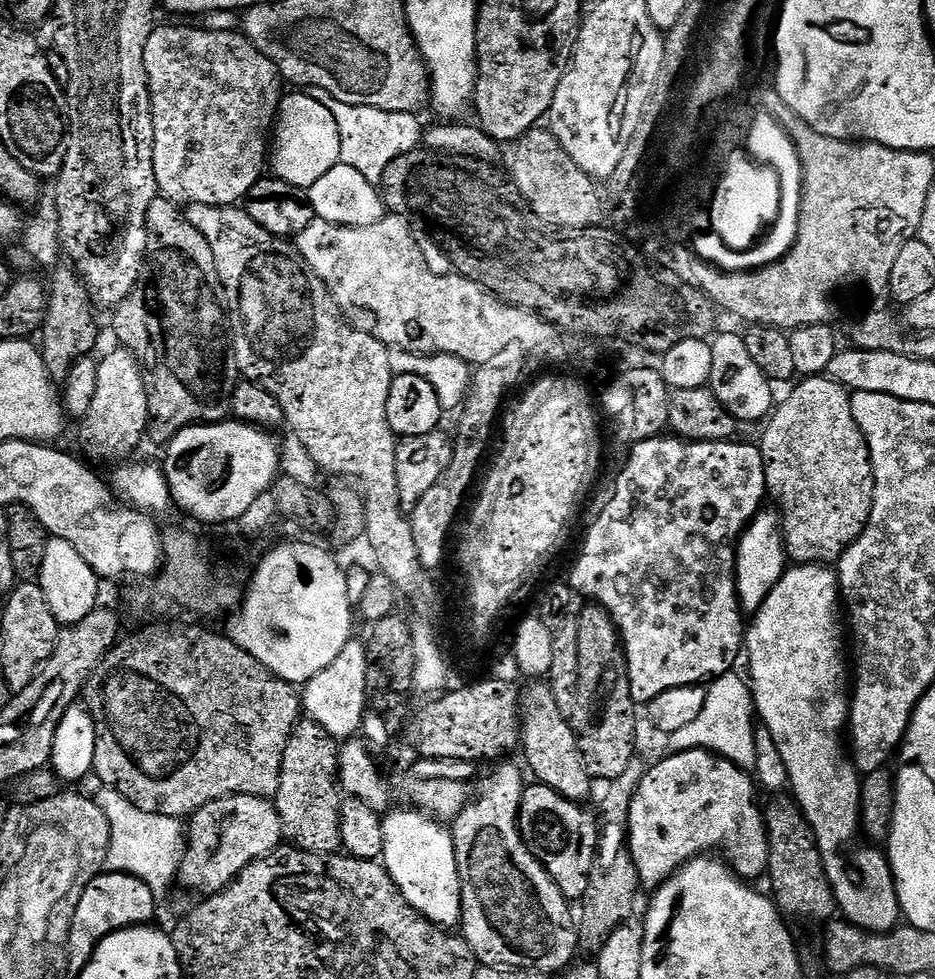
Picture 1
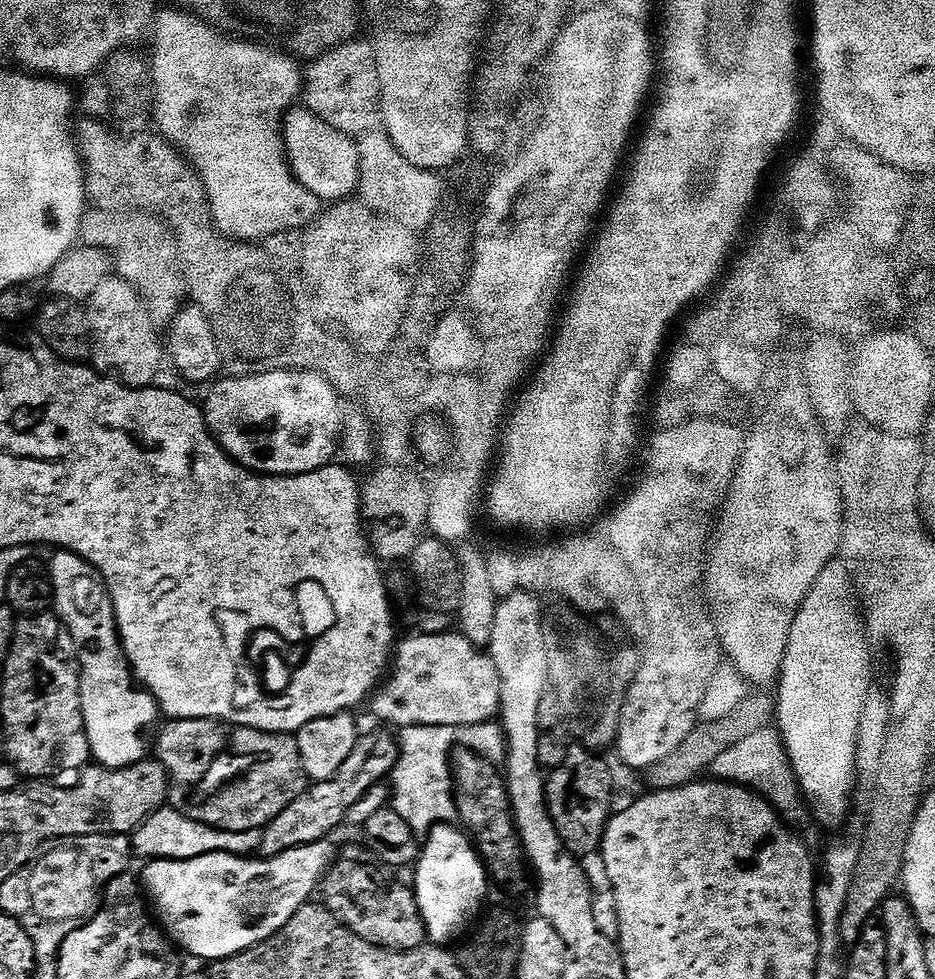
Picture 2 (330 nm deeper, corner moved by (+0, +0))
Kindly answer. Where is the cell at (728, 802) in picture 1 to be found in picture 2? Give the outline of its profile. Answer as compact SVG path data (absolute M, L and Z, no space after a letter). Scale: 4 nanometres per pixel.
M779 727L763 728L758 730L758 734L745 738L743 742L737 742L734 747L724 751L712 763L710 772L711 775L716 775L713 777L717 781L738 784L741 788L759 794L789 828L801 830L800 828L810 824L808 806L800 794L800 787L796 781L784 739L780 737Z

